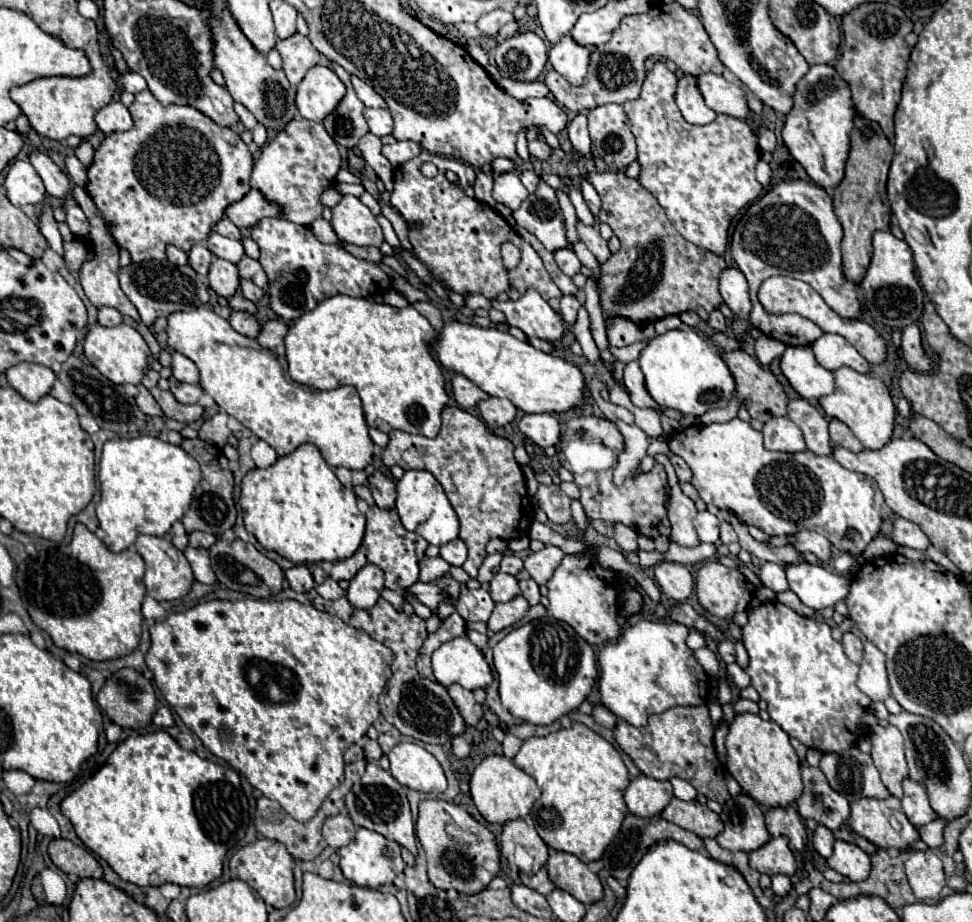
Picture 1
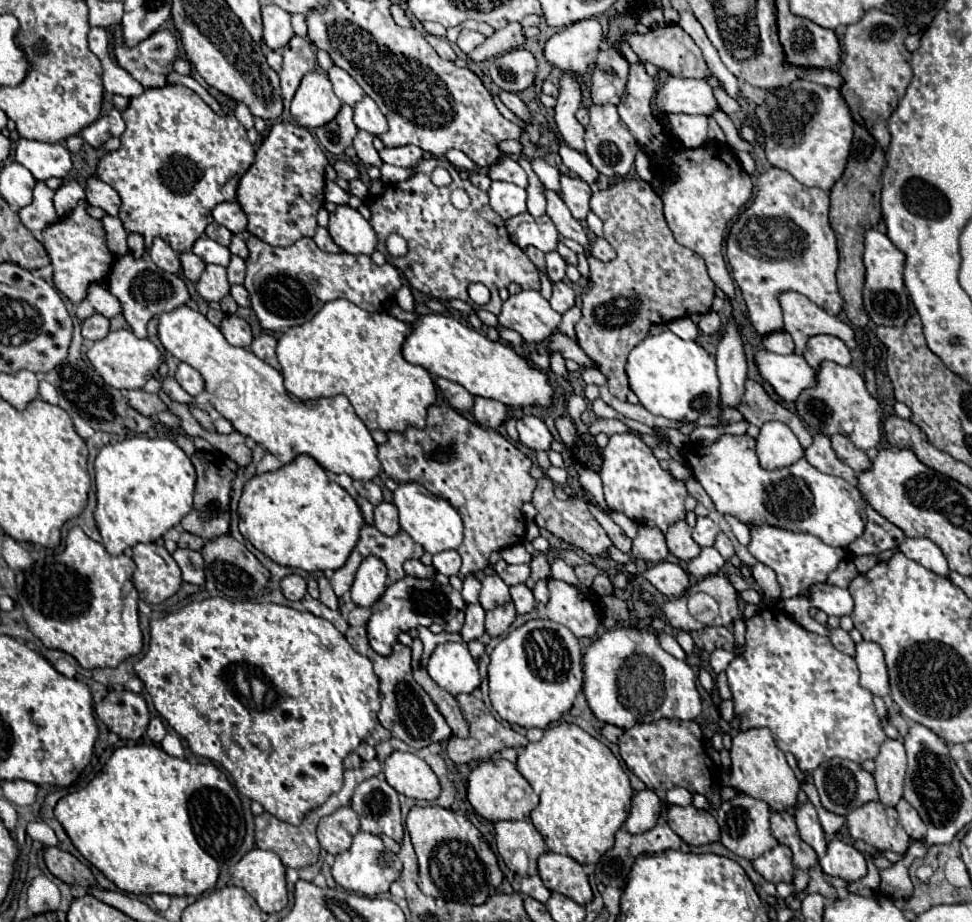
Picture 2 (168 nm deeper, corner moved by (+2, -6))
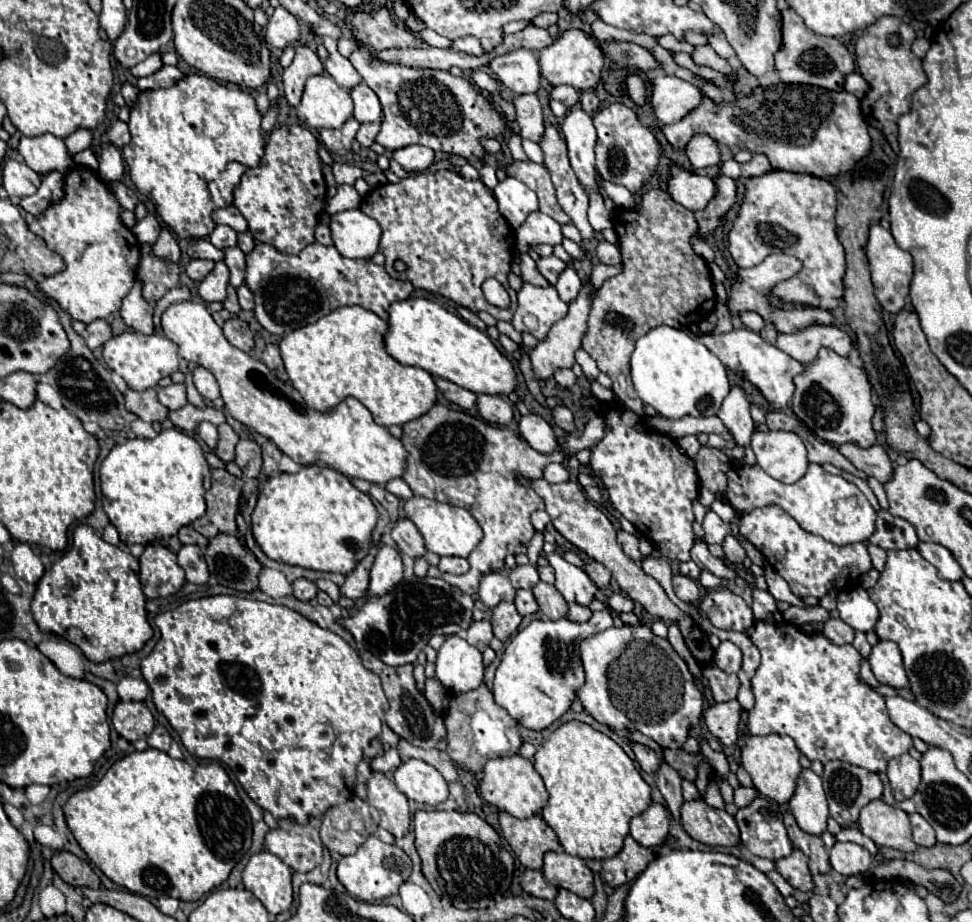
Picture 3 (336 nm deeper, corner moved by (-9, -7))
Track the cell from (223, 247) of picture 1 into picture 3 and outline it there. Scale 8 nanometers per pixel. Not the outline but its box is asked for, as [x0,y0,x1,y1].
[186,240,224,262]

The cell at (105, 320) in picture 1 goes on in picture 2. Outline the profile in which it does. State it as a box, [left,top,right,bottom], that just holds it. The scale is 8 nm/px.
[81,315,109,341]

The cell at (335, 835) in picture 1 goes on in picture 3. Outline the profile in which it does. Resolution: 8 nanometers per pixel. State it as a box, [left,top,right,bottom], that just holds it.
[320,796,378,854]

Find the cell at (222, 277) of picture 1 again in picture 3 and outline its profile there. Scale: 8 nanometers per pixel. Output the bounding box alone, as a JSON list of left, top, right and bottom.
[198,262,228,302]

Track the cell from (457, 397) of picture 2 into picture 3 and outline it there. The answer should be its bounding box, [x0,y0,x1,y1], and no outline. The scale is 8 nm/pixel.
[434,376,476,410]

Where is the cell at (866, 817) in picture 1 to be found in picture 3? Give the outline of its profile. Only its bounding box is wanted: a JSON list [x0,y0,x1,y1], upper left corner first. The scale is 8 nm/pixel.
[860,800,914,852]

